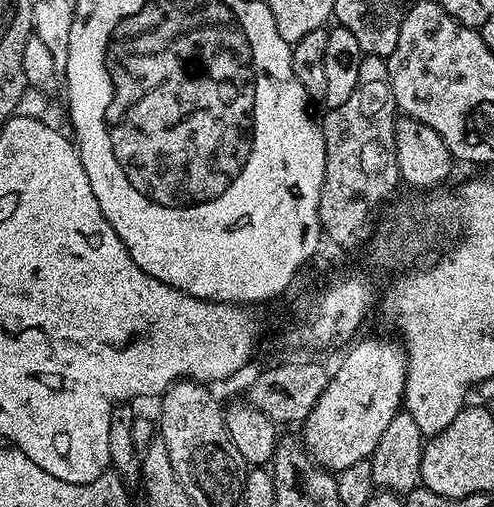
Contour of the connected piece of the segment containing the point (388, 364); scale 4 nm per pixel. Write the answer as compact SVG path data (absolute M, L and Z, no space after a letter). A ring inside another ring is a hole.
M358 337L352 343L353 347L350 348L349 354L345 354L341 358L341 363L337 366L337 371L334 369L329 376L329 383L327 388L323 388L323 396L319 396L319 400L315 400L315 408L311 408L311 412L305 417L303 423L303 445L308 450L310 456L325 467L330 472L336 472L343 468L349 467L350 464L359 464L359 460L371 457L375 452L375 444L379 444L380 438L383 436L383 431L387 429L387 424L391 424L391 416L395 416L398 410L402 409L403 399L405 397L405 352L404 349L396 341L392 342L389 338L361 338Z

